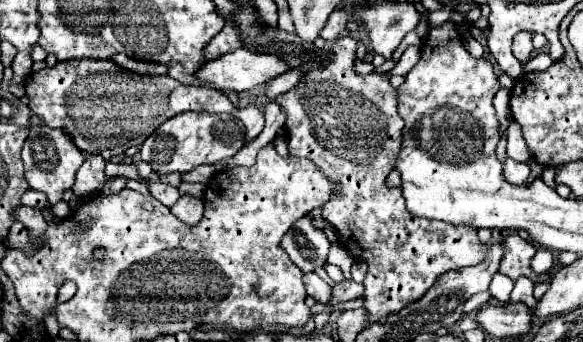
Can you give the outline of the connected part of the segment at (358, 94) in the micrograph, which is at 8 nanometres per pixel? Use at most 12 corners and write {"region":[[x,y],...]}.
{"region":[[356,40],[276,102],[292,156],[322,208],[368,264],[366,326],[480,264],[474,226],[412,216],[386,186],[404,120]]}

